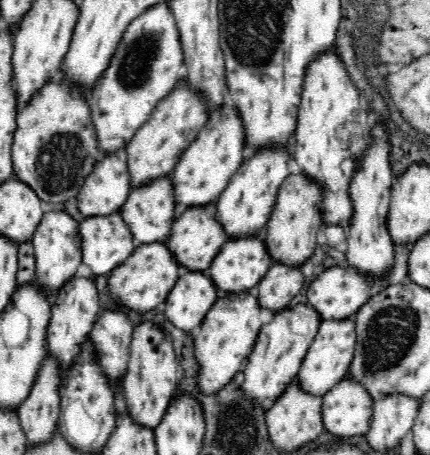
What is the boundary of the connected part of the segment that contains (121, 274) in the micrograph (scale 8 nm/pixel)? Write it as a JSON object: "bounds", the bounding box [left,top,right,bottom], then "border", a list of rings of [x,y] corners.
{"bounds":[104,244,182,315],"border":[[[166,244],[146,245],[136,248],[123,265],[110,273],[104,291],[109,293],[109,299],[119,309],[145,315],[149,311],[162,309],[181,274],[182,271],[176,267],[175,260],[171,260]]]}

